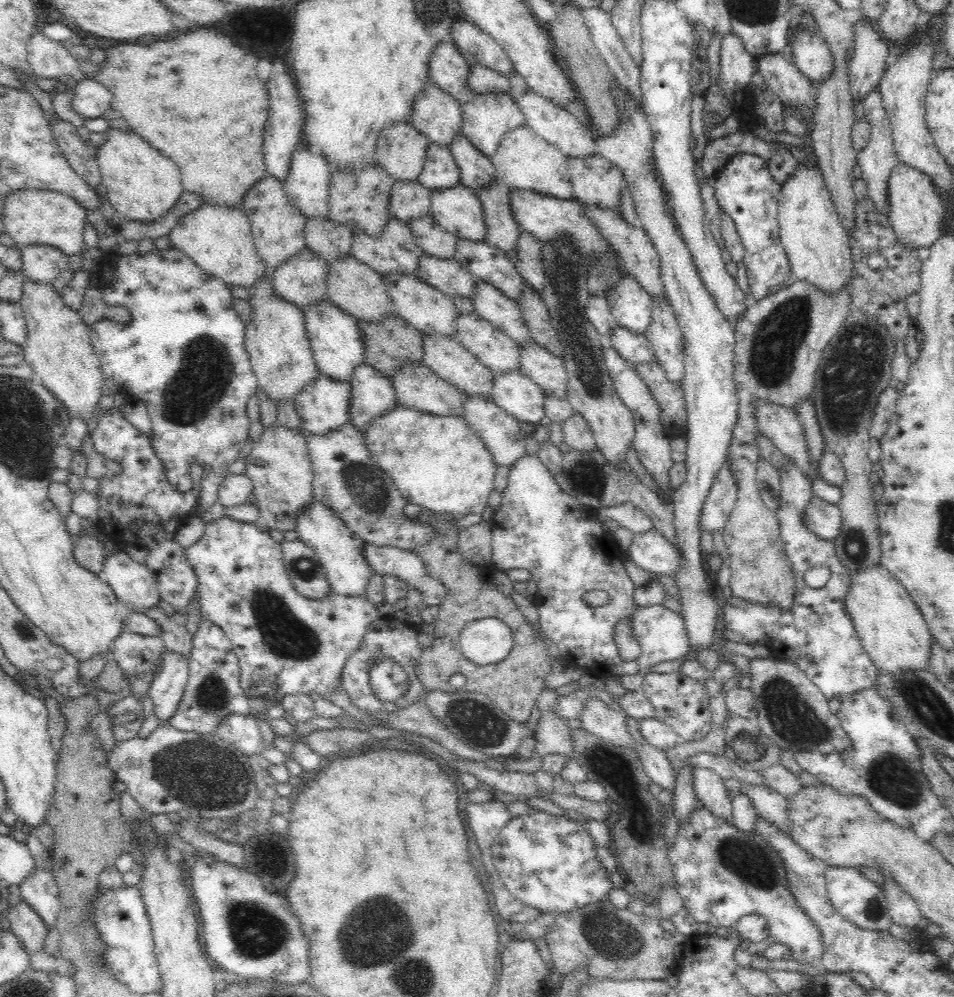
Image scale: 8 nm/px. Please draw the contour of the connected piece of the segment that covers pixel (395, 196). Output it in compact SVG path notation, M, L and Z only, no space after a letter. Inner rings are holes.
M396 181L392 185L389 198L389 213L394 219L398 219L407 225L411 220L431 214L431 192L424 188L418 181Z

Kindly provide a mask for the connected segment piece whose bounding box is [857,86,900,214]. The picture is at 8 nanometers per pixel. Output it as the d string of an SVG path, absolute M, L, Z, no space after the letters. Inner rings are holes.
M876 86L871 92L866 94L862 104L865 109L865 118L870 123L870 140L869 143L857 153L858 167L862 171L862 178L867 183L867 197L876 205L876 208L885 214L888 212L888 178L892 170L900 164L897 154L894 150L893 138L891 135L892 129L890 119L881 100L879 86Z

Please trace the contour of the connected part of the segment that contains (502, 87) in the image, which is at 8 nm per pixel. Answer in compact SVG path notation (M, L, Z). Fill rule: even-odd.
M472 65L468 77L470 88L477 95L482 94L506 94L515 100L516 94L512 92L510 80L508 77L495 72L490 68Z

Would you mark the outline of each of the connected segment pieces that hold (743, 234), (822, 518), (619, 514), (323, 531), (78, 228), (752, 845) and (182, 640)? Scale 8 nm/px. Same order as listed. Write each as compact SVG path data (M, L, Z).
M739 153L714 175L712 183L714 196L720 212L732 219L745 255L742 262L746 267L752 301L757 301L770 288L782 287L784 280L791 274L790 261L779 239L777 208L779 206L780 184L771 179L766 172L768 164L755 154Z
M812 497L806 510L806 527L822 540L833 542L842 530L842 512L839 506Z
M630 502L620 504L616 507L601 507L597 510L597 520L600 523L607 521L616 521L620 526L636 534L646 534L654 530L652 520L642 511Z
M314 501L314 504L298 518L296 532L298 540L310 546L316 553L316 558L324 568L330 590L344 597L366 596L367 585L375 575L362 553L365 543L345 528L344 522L332 510Z
M22 189L12 192L4 199L6 234L24 247L28 245L48 245L66 256L81 252L85 247L83 232L86 209L79 202L64 193L44 189Z
M706 807L693 810L689 819L679 826L675 844L669 848L668 856L673 864L676 888L686 909L698 922L706 922L712 926L724 926L730 933L736 934L737 922L744 915L758 914L766 917L768 936L758 943L740 942L739 946L751 954L762 954L774 943L782 943L790 949L790 958L808 966L822 966L824 954L823 942L819 928L797 903L787 883L787 872L780 852L755 830L744 832L733 825L732 821L724 820L712 814Z
M158 607L146 608L142 610L144 615L156 621L160 625L160 639L163 641L165 649L188 657L189 651L192 649L192 635L186 631L184 626L174 622L172 617L168 616L165 611Z

